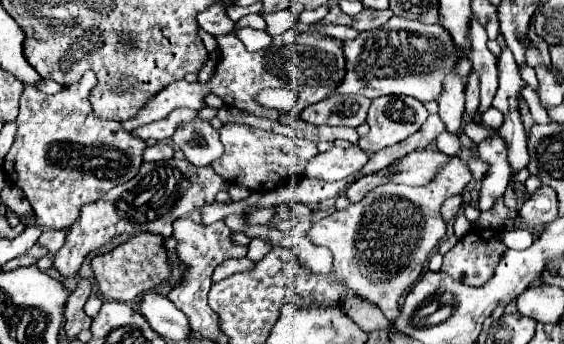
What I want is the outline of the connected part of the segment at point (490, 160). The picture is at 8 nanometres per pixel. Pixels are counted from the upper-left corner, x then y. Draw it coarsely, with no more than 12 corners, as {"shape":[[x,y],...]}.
{"shape":[[499,131],[477,149],[487,165],[481,179],[479,211],[505,195],[515,169]]}

